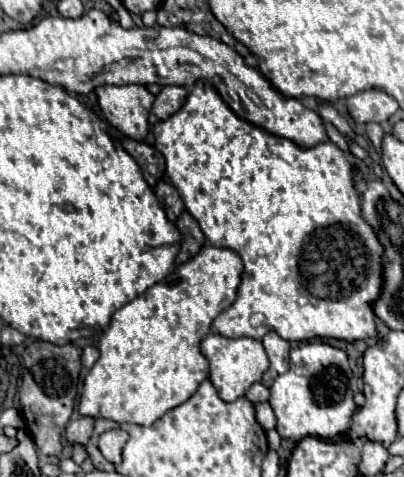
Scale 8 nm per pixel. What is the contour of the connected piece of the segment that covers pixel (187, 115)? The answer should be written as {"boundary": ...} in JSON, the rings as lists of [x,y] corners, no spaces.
{"boundary":[[[197,81],[193,85],[193,89],[189,91],[185,105],[175,115],[171,115],[167,121],[155,123],[153,129],[155,129],[155,147],[165,157],[167,175],[169,175],[171,183],[177,187],[177,191],[185,203],[185,209],[199,221],[201,231],[205,233],[205,237],[209,239],[211,245],[229,247],[229,249],[237,251],[243,259],[243,265],[245,265],[243,279],[241,279],[239,293],[237,293],[237,301],[229,309],[219,313],[217,319],[213,321],[215,329],[221,335],[229,338],[251,337],[260,340],[266,333],[275,331],[279,337],[283,337],[285,341],[291,341],[291,343],[293,341],[307,341],[307,339],[315,339],[315,337],[341,339],[347,343],[377,337],[377,325],[375,325],[377,317],[373,313],[373,301],[377,301],[377,297],[381,295],[385,249],[381,249],[381,243],[379,243],[377,235],[373,233],[373,227],[361,217],[361,195],[357,193],[357,189],[353,185],[353,167],[347,161],[345,153],[335,143],[323,141],[311,149],[301,149],[291,139],[271,135],[269,131],[265,131],[257,125],[251,125],[245,119],[239,119],[229,109],[229,105],[225,105],[225,101],[219,97],[217,89],[213,89],[213,85],[207,81]]]}

